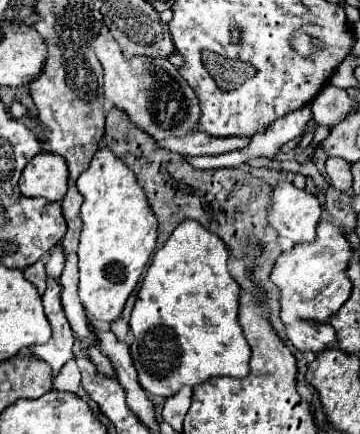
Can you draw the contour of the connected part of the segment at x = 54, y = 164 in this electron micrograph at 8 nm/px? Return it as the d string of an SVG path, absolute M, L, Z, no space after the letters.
M42 151L32 157L18 181L20 193L24 197L44 197L46 201L62 201L62 193L66 193L68 169L62 157Z

